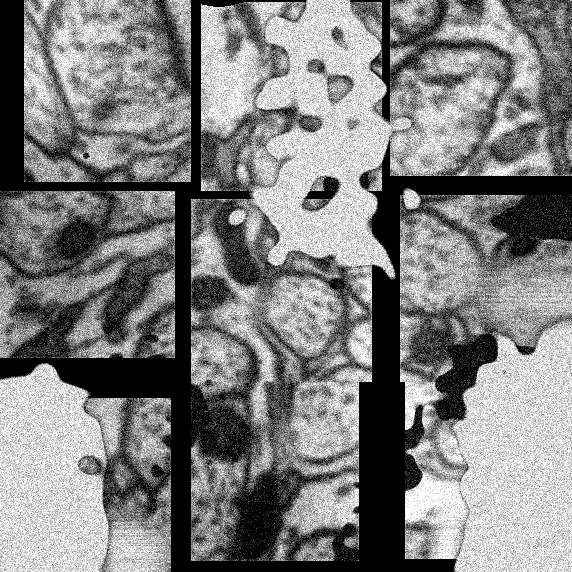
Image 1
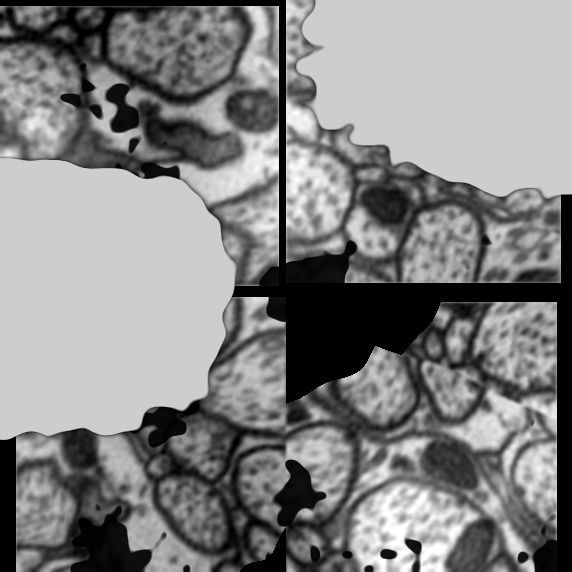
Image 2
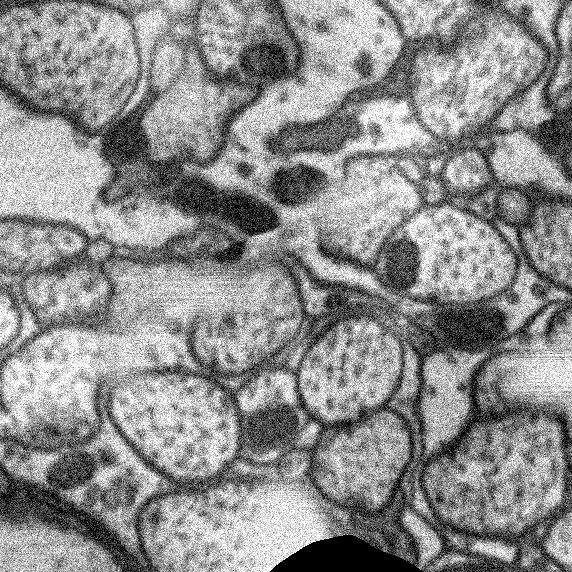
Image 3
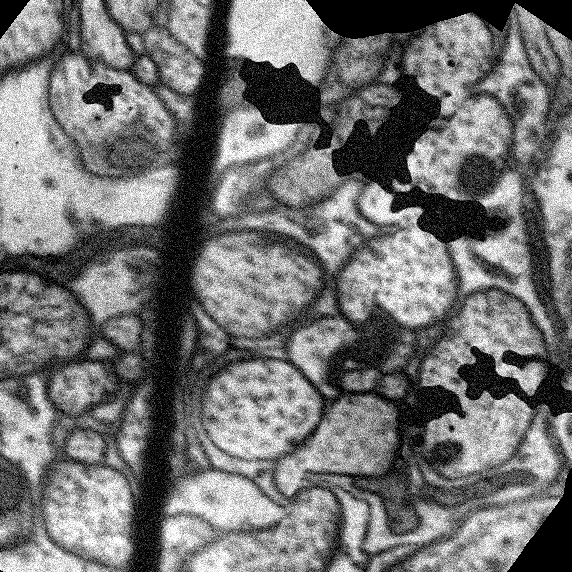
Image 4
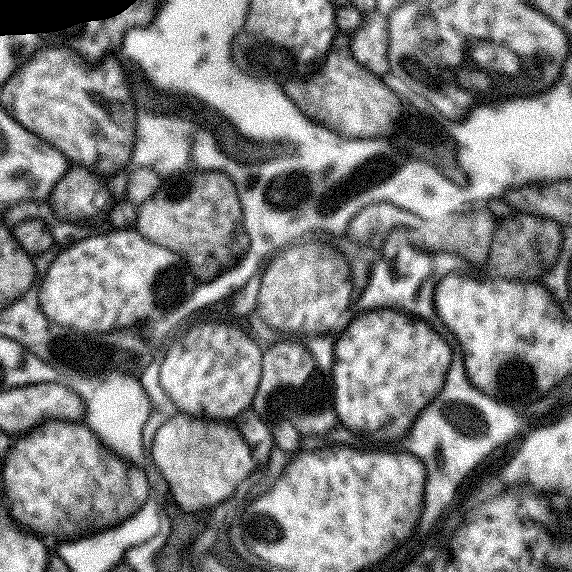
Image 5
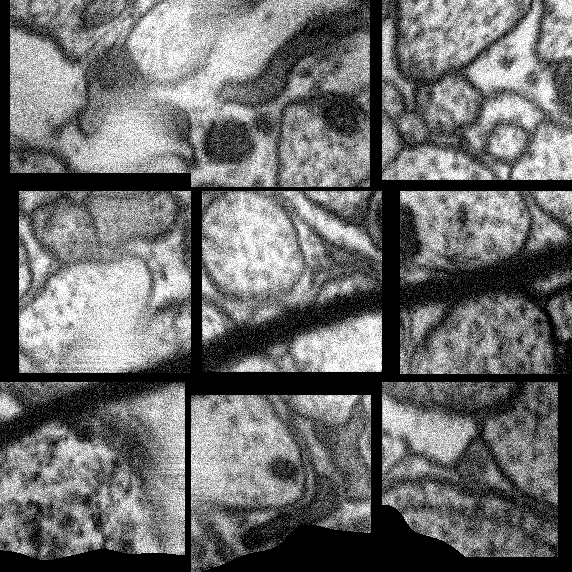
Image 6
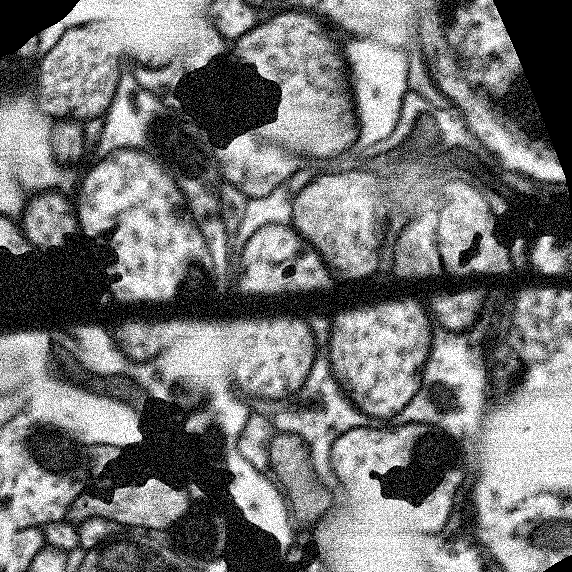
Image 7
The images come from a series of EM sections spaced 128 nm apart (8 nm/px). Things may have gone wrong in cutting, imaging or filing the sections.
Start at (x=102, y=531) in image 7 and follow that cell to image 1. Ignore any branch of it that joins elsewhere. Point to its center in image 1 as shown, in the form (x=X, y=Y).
(x=148, y=169)

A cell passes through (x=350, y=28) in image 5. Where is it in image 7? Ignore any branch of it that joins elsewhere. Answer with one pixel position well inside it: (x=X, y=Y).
(x=63, y=534)

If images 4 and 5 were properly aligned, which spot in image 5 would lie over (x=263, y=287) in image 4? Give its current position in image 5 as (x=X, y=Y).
(x=302, y=301)

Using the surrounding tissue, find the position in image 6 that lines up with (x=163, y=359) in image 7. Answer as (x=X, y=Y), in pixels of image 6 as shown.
(x=270, y=133)

